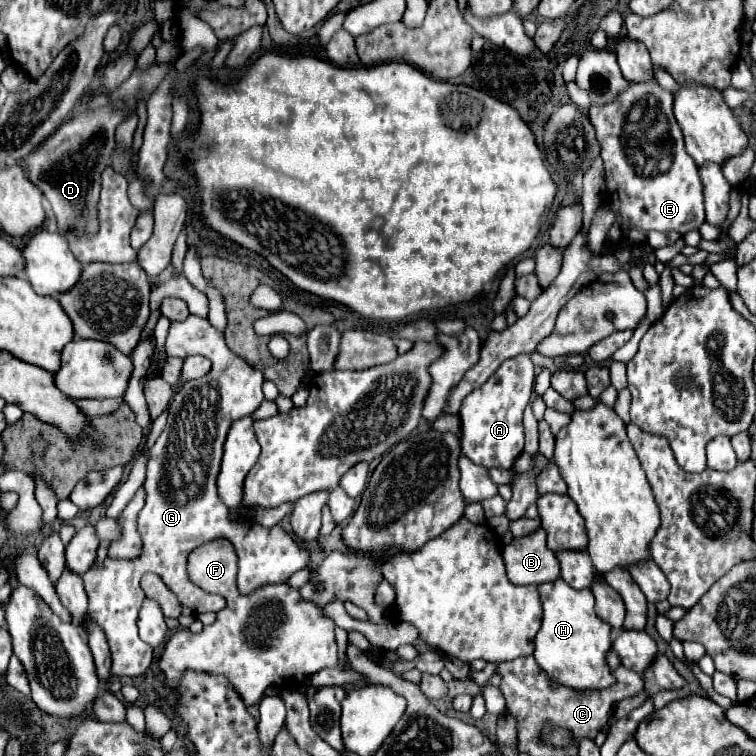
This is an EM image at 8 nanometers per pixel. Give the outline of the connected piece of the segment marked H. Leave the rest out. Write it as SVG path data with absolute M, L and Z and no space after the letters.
M563 579L543 583L537 587L543 603L543 623L535 635L535 661L551 679L573 689L603 689L615 679L605 663L605 655L611 647L611 627L599 619L593 611L593 593L589 589L577 591L567 587Z

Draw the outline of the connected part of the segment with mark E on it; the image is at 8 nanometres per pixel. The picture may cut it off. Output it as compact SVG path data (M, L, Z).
M631 83L613 103L605 107L591 105L589 119L597 131L601 145L601 159L605 165L605 183L609 195L619 195L619 211L637 211L639 231L675 231L685 235L691 229L697 229L705 223L703 207L703 183L699 179L699 167L687 155L681 127L675 123L673 115L673 95L667 93L657 83Z

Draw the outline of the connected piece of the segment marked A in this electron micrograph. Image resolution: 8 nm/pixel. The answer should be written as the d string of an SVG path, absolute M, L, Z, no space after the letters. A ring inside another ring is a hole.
M529 355L507 359L481 387L471 391L461 403L461 451L475 465L511 469L523 451L523 411L531 401L535 367Z

